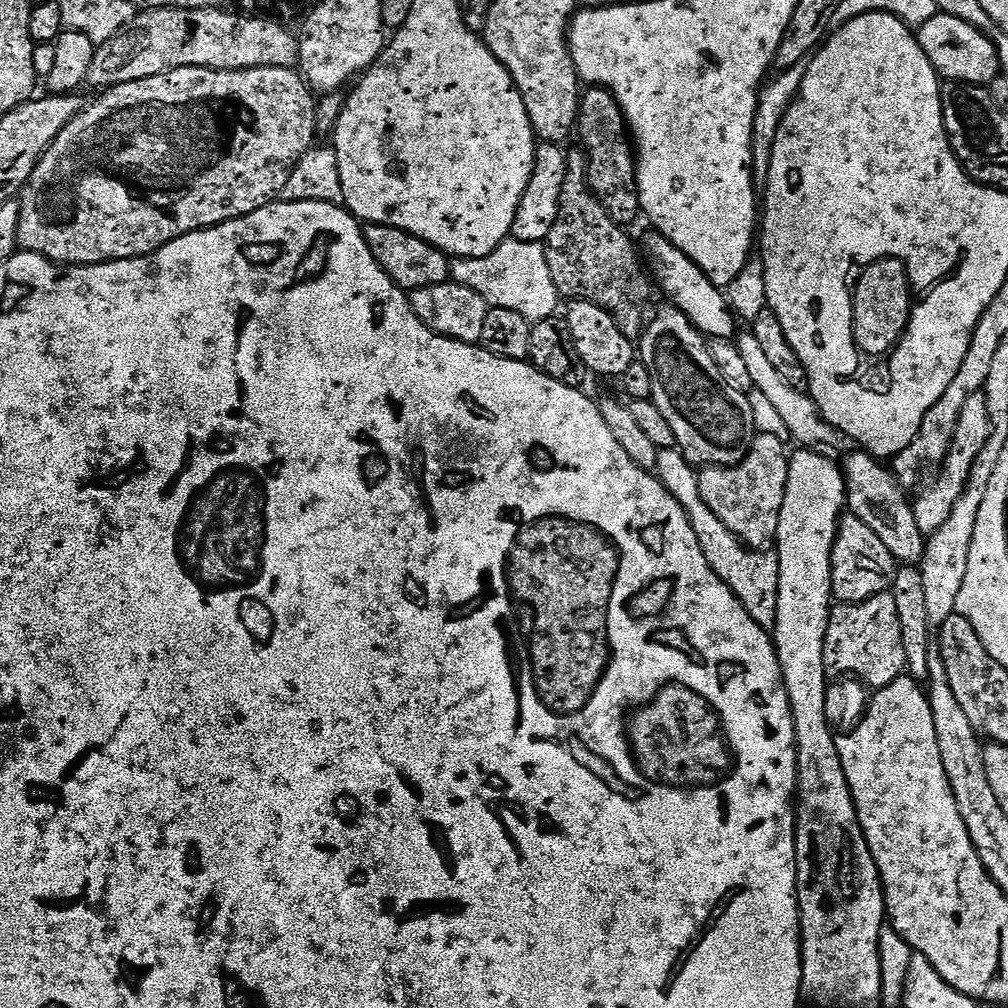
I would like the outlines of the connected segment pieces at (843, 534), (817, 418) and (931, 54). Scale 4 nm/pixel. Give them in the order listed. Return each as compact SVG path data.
M851 514L841 515L836 525L836 541L832 547L832 595L841 604L861 604L889 591L896 577L898 562L882 546L882 538L862 522L862 518Z
M751 330L741 331L735 337L734 343L743 361L746 362L746 370L750 370L753 389L764 395L765 402L776 411L776 416L784 423L785 430L800 443L797 445L808 450L816 450L821 447L819 444L832 444L838 439L836 429L824 419L820 407L817 406L811 395L807 391L787 384L782 378L782 374L778 374L778 370L774 370L774 365L766 359L762 346L758 346L758 338L754 338Z
M935 14L918 28L918 39L926 58L930 58L945 81L984 86L995 80L1000 72L1000 59L992 41L974 26L962 22L962 18Z

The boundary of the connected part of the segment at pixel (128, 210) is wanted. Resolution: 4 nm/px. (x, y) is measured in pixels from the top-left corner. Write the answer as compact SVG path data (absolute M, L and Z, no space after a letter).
M179 68L166 74L142 78L138 82L126 82L101 91L96 101L89 103L54 138L52 145L34 166L24 191L18 197L20 217L14 223L16 243L25 252L45 256L56 264L105 264L111 260L133 260L150 256L162 246L174 242L191 232L213 228L231 220L254 214L279 197L286 186L286 178L294 166L313 147L316 126L317 97L296 68L247 68L246 70L214 70L213 68Z

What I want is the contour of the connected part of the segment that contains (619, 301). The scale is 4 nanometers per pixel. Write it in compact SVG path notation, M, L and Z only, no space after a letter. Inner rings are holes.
M583 151L567 153L568 169L554 230L544 244L546 262L561 297L585 300L602 306L618 322L618 330L633 342L639 341L646 323L644 311L652 300L654 284L625 229L613 220L588 186L588 166Z

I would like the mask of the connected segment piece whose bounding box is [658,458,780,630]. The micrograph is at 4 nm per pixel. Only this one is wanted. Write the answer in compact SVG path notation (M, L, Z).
M683 458L668 460L659 465L658 479L664 485L664 489L675 498L682 506L682 510L688 515L690 526L702 546L702 554L706 554L706 562L730 586L730 590L742 602L742 606L765 630L776 627L776 607L778 606L778 574L780 573L780 560L775 551L753 550L743 544L740 539L702 502L700 497L700 482L693 465Z

